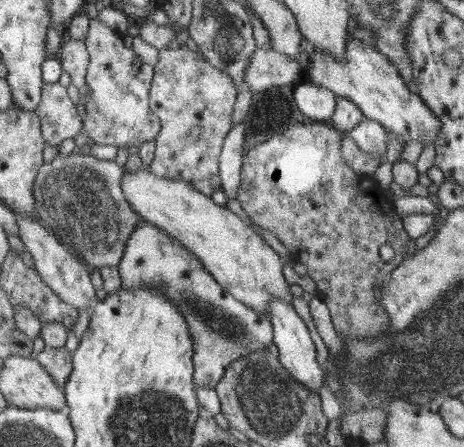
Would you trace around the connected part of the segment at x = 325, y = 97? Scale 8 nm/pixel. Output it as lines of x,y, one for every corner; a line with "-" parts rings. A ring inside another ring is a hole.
303,78
295,85
293,96
298,109
314,123
330,122
337,102
332,91

